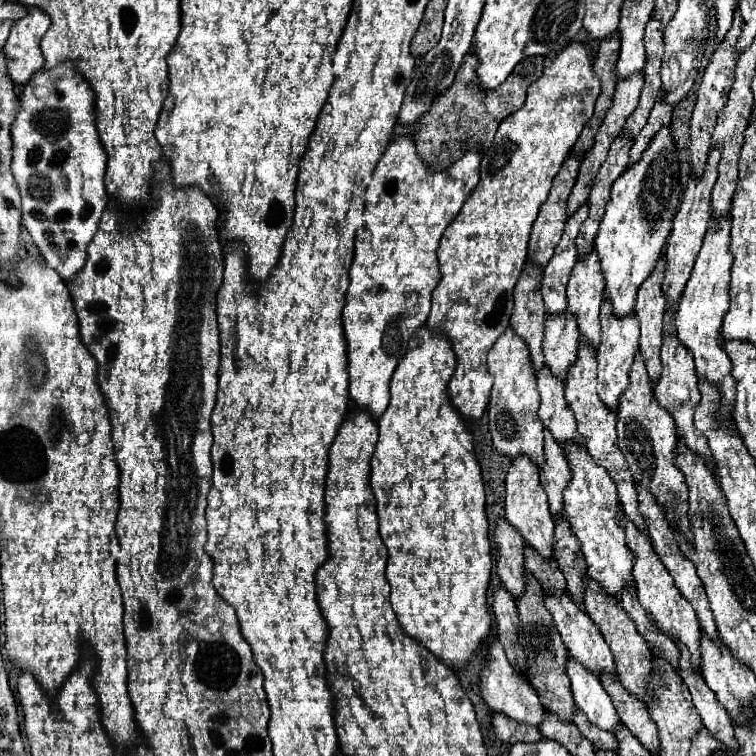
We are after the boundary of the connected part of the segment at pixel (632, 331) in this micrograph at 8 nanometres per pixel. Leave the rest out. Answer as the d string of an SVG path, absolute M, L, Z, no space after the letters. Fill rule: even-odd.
M602 305L600 309L600 323L602 323L602 341L596 353L598 359L598 395L604 401L604 405L618 413L618 401L620 395L630 387L630 367L634 363L634 355L638 353L638 321L634 321L634 315L626 317L626 321L614 321L610 317L610 305Z

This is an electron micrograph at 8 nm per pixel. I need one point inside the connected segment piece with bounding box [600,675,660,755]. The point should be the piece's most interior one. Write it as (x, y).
(634, 715)

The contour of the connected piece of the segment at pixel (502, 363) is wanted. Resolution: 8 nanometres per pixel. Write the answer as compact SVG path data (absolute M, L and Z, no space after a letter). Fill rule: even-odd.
M508 329L498 343L488 353L488 371L494 377L494 387L490 393L490 405L488 405L488 429L492 435L492 445L498 453L516 459L520 455L526 455L536 467L542 467L546 463L544 459L544 429L538 421L538 389L536 389L536 375L532 371L530 359L528 359L528 347L526 343Z

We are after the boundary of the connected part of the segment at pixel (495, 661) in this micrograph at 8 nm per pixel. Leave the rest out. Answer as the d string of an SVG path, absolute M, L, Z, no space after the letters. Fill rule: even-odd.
M498 641L488 651L488 663L486 663L486 667L482 669L482 675L480 675L480 691L482 691L484 701L496 713L502 713L502 715L506 715L514 721L520 721L520 723L526 723L526 725L532 725L532 727L540 727L540 723L544 721L546 711L544 711L540 699L538 699L538 693L534 693L534 687L528 685L528 681L522 673L514 671L514 667L508 663L504 649Z

